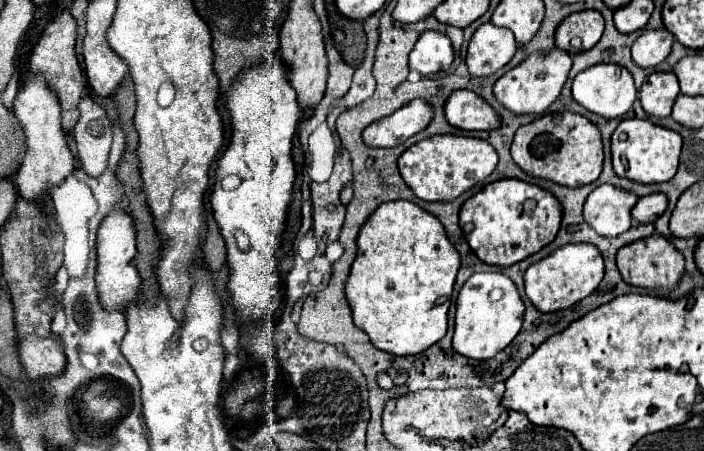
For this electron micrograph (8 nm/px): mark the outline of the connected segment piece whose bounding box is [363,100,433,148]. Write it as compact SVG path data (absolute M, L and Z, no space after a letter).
M409 102L401 110L385 116L363 130L363 142L369 148L395 148L403 144L407 138L415 136L431 122L433 112L425 102Z

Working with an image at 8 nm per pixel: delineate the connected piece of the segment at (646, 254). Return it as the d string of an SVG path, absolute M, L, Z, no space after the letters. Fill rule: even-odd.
M653 234L649 238L643 238L643 240L637 240L637 242L631 242L627 244L625 248L621 248L617 252L617 268L623 276L623 280L631 286L637 286L637 288L645 288L645 290L659 290L659 288L665 288L665 290L673 290L683 272L685 272L685 260L683 256L671 246L671 242L659 234Z

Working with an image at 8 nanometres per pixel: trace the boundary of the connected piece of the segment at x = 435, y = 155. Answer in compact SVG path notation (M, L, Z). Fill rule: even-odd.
M439 134L421 140L407 148L399 158L399 172L405 184L421 200L429 202L451 202L463 192L471 190L475 184L483 182L497 166L497 152L487 140L471 136Z

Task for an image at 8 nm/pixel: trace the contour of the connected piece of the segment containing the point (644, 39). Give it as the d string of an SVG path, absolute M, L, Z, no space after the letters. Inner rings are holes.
M645 30L631 46L631 58L641 68L659 66L671 52L673 36L667 30Z

